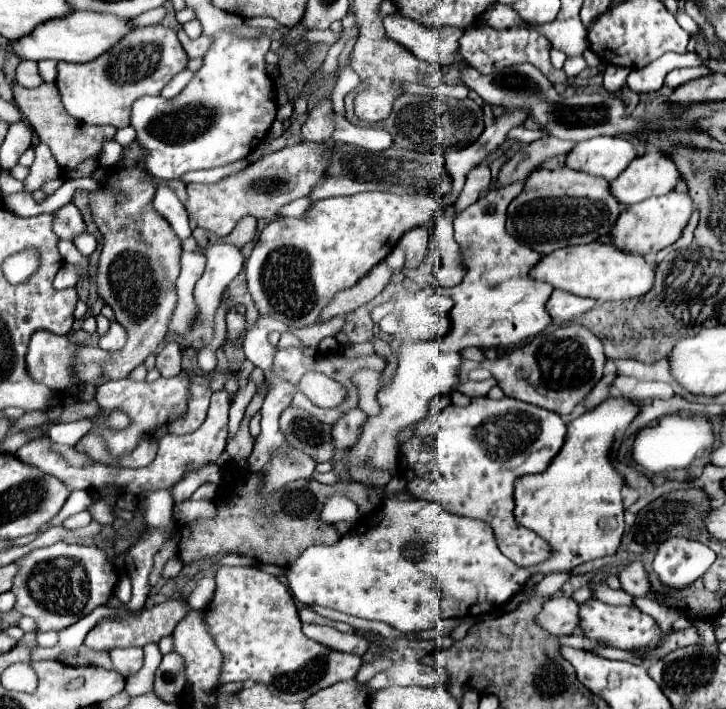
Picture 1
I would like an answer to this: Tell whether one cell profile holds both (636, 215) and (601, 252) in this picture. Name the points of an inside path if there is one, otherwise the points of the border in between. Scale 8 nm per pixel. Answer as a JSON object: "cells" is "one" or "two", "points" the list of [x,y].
{"cells":"two","points":[[609,240],[615,242],[615,246],[620,246],[623,250],[635,251],[654,259]]}

